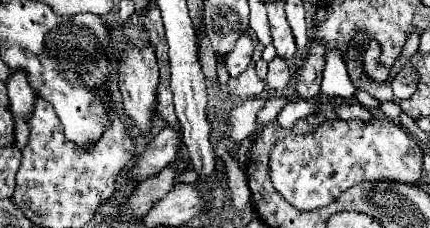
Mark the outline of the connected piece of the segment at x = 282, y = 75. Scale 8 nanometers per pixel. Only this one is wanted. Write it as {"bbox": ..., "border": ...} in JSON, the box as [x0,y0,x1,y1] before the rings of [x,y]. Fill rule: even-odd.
{"bbox":[266,56,290,90],"border":[[[276,56],[270,64],[268,64],[268,76],[266,76],[266,84],[272,90],[286,90],[290,82],[290,70],[286,66],[286,62]]]}

